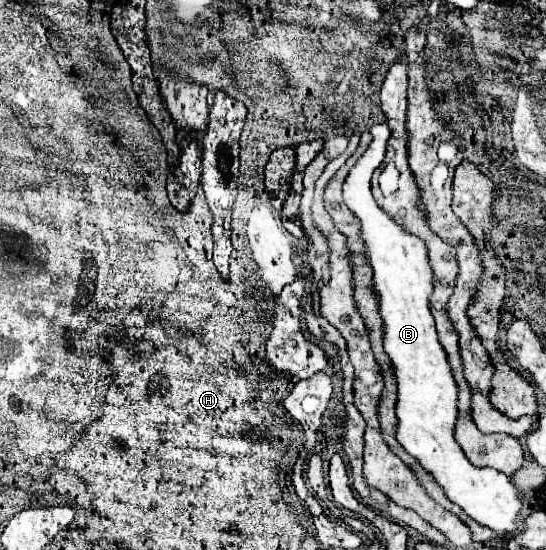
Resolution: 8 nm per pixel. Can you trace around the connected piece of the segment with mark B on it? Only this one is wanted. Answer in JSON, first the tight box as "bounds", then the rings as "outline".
{"bounds":[344,123,522,533],"outline":[[[380,123],[374,125],[370,133],[374,141],[344,181],[344,201],[362,221],[362,239],[366,243],[368,261],[374,269],[374,287],[380,295],[384,351],[388,353],[398,377],[396,439],[428,473],[432,473],[438,485],[446,491],[448,499],[460,505],[472,519],[490,529],[514,533],[520,525],[522,495],[514,487],[512,477],[488,467],[474,467],[454,439],[454,423],[458,419],[458,385],[454,385],[454,375],[450,371],[446,351],[438,343],[436,323],[430,313],[428,301],[434,291],[434,271],[430,267],[428,247],[420,237],[408,233],[406,227],[394,223],[394,219],[390,219],[390,215],[374,203],[370,179],[386,157],[390,127]]]}

